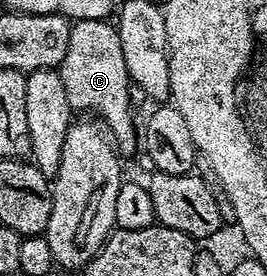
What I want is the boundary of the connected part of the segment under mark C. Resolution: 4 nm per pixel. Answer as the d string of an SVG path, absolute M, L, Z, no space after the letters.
M109 20L76 21L70 27L67 54L59 71L63 87L67 89L67 102L74 113L100 118L118 153L136 153L139 128L133 125L133 100L129 97L131 81L127 74L127 62L123 62L123 46L119 46L116 27Z

